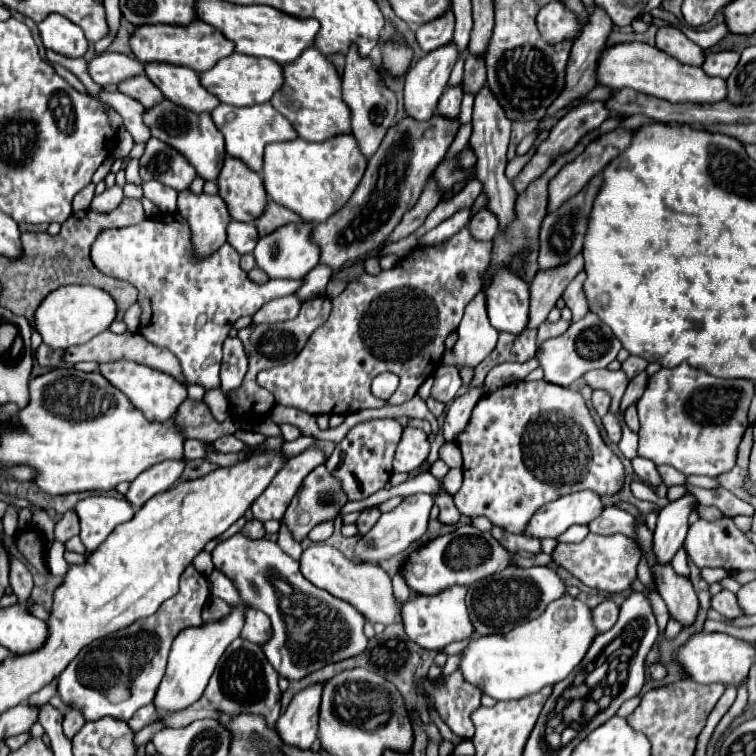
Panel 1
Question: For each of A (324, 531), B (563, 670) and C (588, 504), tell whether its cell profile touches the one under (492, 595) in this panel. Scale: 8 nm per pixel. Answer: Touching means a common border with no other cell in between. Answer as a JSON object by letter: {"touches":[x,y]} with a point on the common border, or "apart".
{"A":"apart","B":{"touches":[524,622]},"C":"apart"}

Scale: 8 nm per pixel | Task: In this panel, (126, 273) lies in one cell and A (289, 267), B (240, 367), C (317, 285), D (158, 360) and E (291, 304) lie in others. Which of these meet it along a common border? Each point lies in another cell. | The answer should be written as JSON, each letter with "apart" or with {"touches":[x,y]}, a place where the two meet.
{"A":{"touches":[286,278]},"B":{"touches":[221,361]},"C":{"touches":[302,285]},"D":{"touches":[167,350]},"E":{"touches":[271,299]}}

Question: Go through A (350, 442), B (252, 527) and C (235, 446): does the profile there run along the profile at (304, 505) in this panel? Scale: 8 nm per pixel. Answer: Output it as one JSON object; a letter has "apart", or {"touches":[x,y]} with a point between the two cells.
{"A":{"touches":[339,480]},"B":"apart","C":"apart"}

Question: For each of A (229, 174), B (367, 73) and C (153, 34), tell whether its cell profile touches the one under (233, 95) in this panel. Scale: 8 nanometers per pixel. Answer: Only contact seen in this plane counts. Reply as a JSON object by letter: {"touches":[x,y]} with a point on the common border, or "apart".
{"A":"apart","B":"apart","C":{"touches":[216,62]}}

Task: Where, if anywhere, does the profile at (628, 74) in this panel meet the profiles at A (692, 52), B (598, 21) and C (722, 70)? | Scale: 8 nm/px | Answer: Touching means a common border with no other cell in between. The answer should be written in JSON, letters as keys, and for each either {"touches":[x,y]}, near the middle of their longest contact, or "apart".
{"A":{"touches":[676,58]},"B":{"touches":[597,65]},"C":{"touches":[711,76]}}

